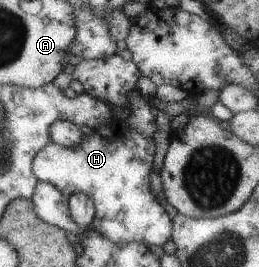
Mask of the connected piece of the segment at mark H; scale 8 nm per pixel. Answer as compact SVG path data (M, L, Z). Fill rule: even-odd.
M114 114L96 128L90 136L84 135L82 144L76 144L72 148L48 142L30 162L34 178L40 182L52 184L60 194L67 198L72 192L86 194L94 204L94 218L91 220L92 230L100 234L102 238L110 240L112 244L142 244L143 246L162 246L171 239L172 222L162 206L156 202L154 194L150 192L148 174L152 168L152 155L154 154L154 139L144 138L140 132L132 130L126 119L121 119Z

